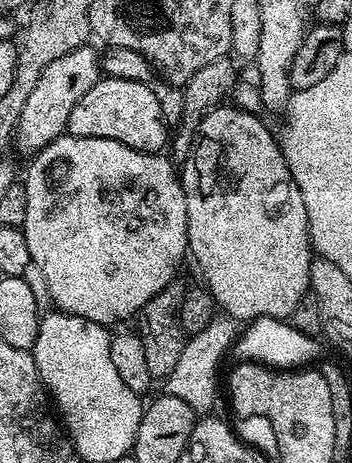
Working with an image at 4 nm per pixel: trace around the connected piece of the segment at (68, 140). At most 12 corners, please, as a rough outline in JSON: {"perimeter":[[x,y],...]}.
{"perimeter":[[64,134],[25,237],[54,309],[114,326],[189,252],[174,163]]}

